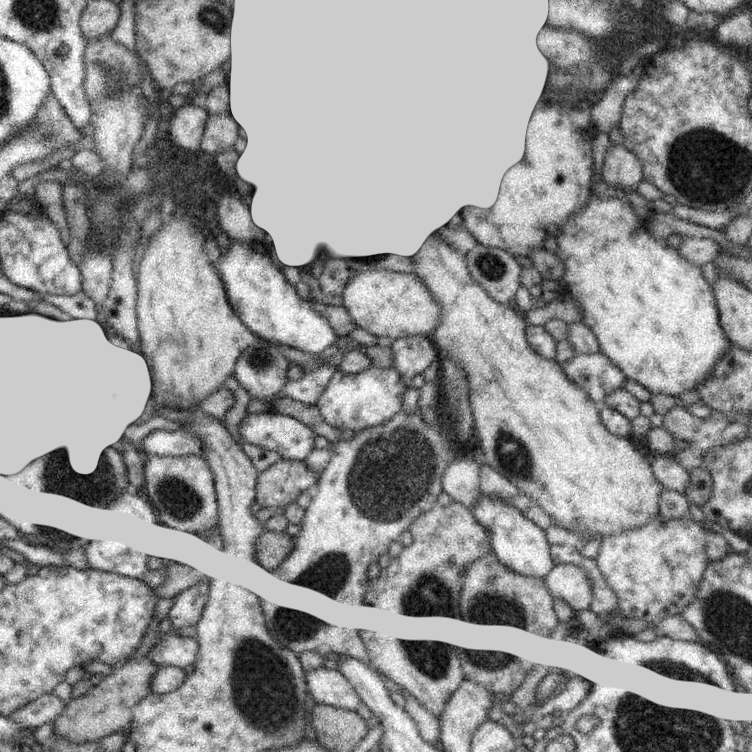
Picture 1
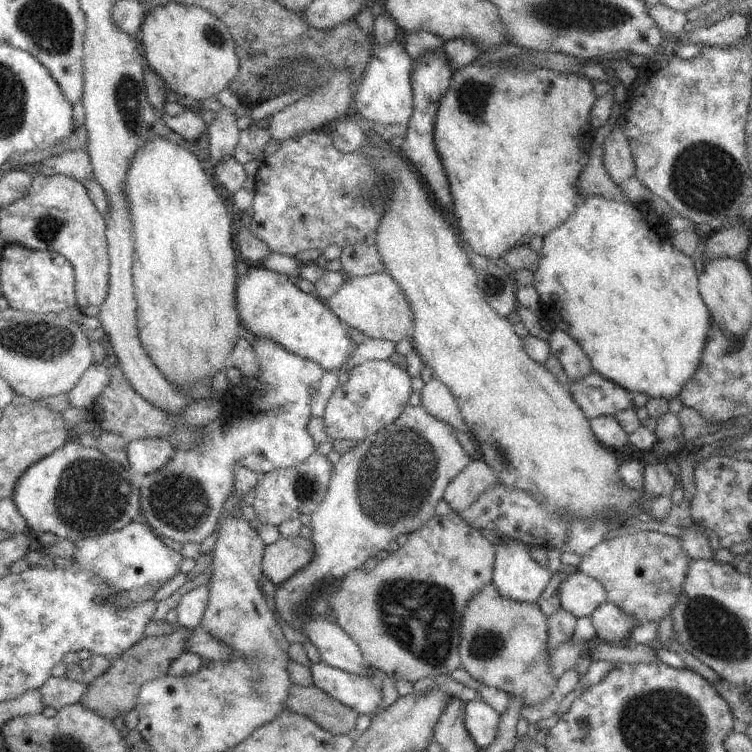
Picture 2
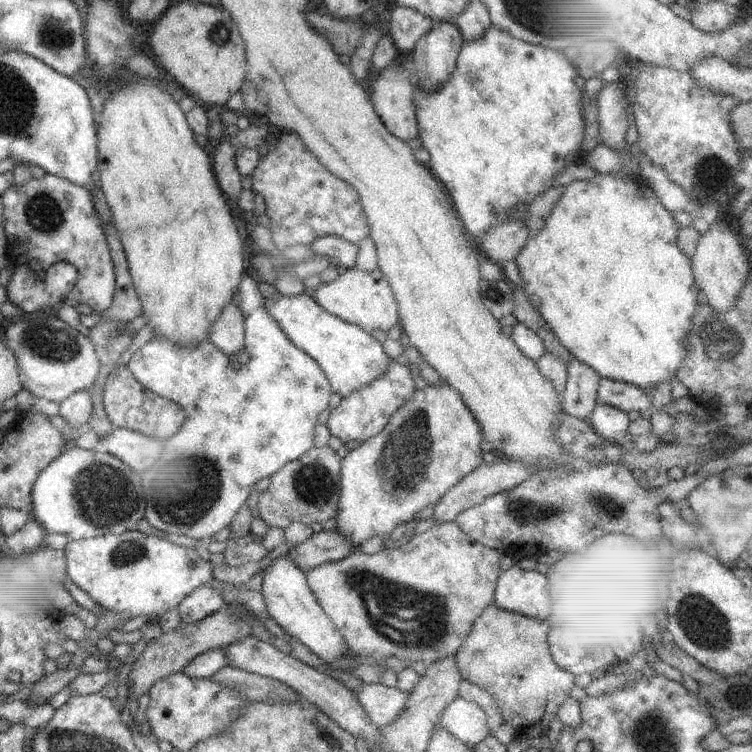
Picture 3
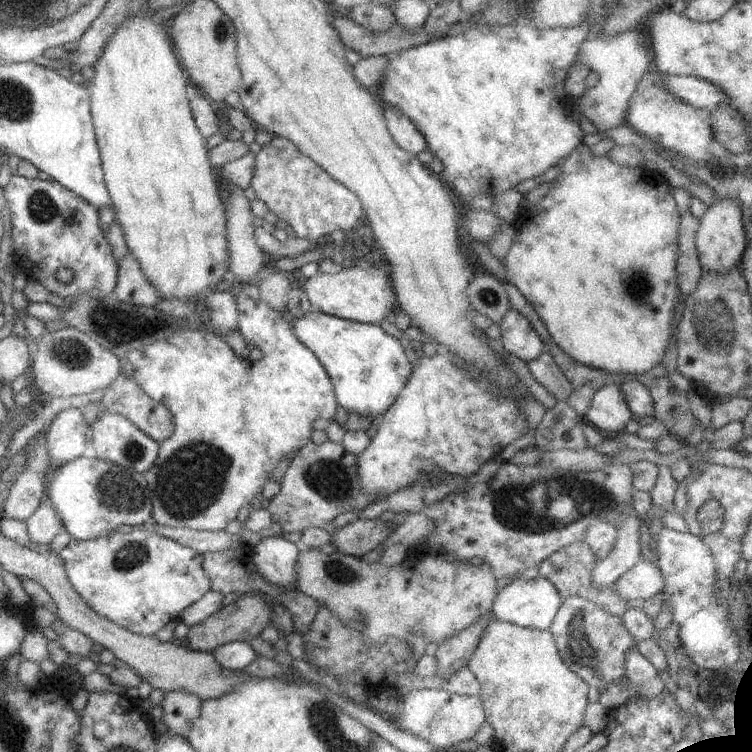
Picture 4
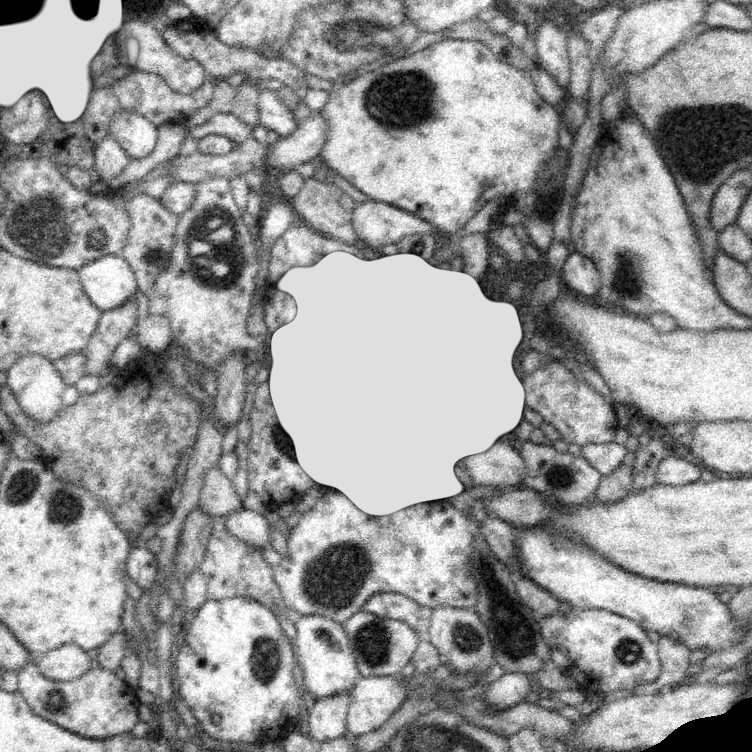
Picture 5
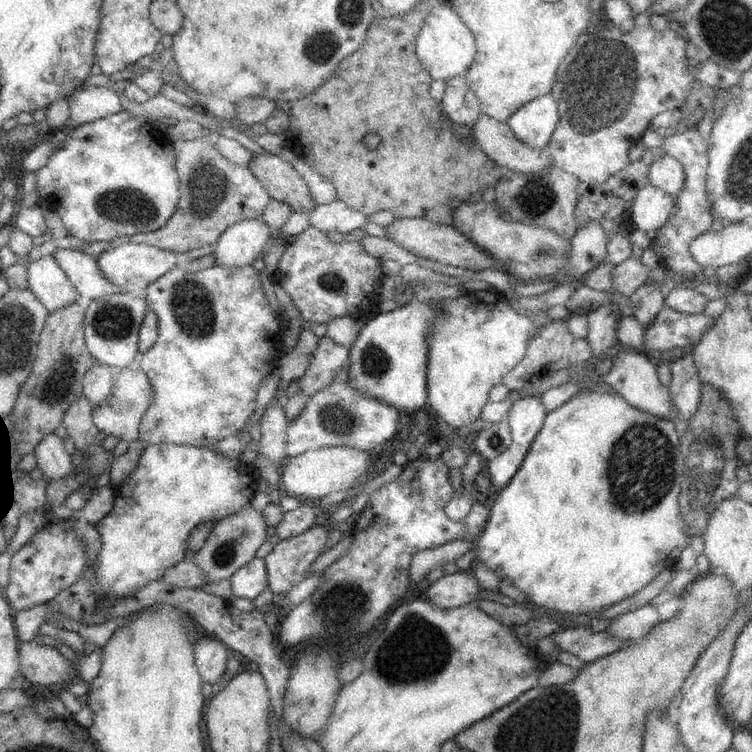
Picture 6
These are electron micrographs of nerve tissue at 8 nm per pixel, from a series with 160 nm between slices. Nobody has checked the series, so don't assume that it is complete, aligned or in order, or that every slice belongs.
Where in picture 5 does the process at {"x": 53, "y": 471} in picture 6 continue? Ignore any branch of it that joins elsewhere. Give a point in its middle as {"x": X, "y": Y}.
{"x": 511, "y": 688}

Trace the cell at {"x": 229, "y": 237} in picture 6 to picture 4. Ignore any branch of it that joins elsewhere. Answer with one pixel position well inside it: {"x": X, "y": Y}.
{"x": 274, "y": 559}

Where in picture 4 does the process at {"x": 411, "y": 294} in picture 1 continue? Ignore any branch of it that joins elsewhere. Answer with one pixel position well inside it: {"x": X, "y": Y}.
{"x": 365, "y": 296}

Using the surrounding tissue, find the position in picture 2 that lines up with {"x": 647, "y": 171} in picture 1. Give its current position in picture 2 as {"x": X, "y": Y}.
{"x": 644, "y": 182}

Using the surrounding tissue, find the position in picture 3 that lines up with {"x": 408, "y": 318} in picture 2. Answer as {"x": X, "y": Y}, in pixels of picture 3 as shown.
{"x": 408, "y": 318}

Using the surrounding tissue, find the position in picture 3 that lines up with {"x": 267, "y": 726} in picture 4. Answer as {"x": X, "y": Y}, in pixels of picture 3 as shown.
{"x": 267, "y": 726}

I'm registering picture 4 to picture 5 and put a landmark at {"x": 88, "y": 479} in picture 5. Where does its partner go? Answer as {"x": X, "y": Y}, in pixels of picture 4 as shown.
{"x": 352, "y": 680}

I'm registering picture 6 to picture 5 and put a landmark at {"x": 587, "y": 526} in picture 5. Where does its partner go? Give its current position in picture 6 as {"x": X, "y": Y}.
{"x": 183, "y": 552}

